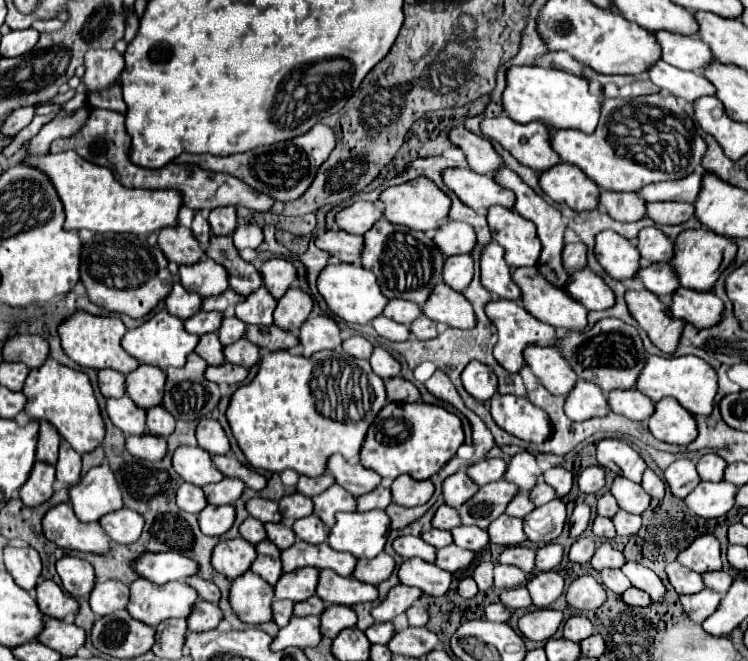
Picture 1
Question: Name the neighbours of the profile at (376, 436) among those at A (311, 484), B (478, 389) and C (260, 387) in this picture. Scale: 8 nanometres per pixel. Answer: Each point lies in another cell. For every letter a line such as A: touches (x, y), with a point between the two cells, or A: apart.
A: apart
B: apart
C: touches (368, 429)

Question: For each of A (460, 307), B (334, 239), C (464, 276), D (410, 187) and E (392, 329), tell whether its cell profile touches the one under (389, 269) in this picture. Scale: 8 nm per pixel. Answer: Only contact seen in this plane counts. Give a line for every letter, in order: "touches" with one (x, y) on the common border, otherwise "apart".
A: touches (430, 292)
B: touches (361, 250)
C: touches (442, 269)
D: touches (406, 226)
E: apart

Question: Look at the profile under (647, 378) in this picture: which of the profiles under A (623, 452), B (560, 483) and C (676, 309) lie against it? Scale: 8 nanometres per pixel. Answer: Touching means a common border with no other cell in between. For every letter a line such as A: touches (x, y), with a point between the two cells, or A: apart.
A: apart
B: apart
C: apart

